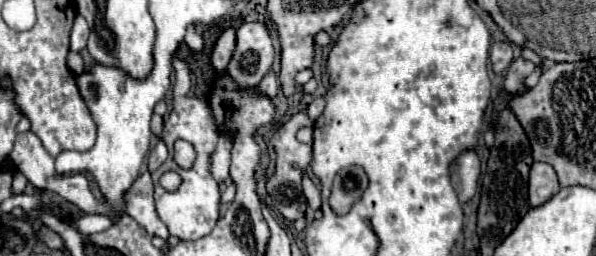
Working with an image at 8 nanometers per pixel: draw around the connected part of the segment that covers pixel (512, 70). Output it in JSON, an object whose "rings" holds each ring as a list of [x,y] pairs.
{"rings":[[[516,58],[516,60],[510,64],[508,72],[506,72],[506,78],[504,78],[504,90],[508,90],[508,92],[516,94],[516,92],[518,92],[518,88],[522,86],[524,78],[526,78],[528,74],[532,74],[532,72],[534,72],[534,68],[536,68],[536,66],[534,66],[530,60]]]}

